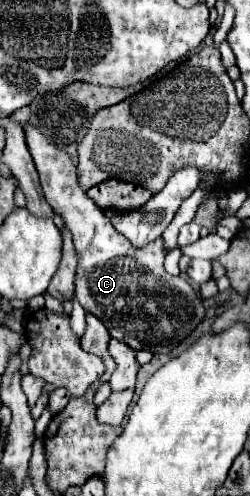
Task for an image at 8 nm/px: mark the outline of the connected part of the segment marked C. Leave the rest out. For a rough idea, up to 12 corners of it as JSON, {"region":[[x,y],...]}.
{"region":[[32,124],[44,198],[78,254],[78,302],[132,350],[202,322],[162,238],[134,248]]}

